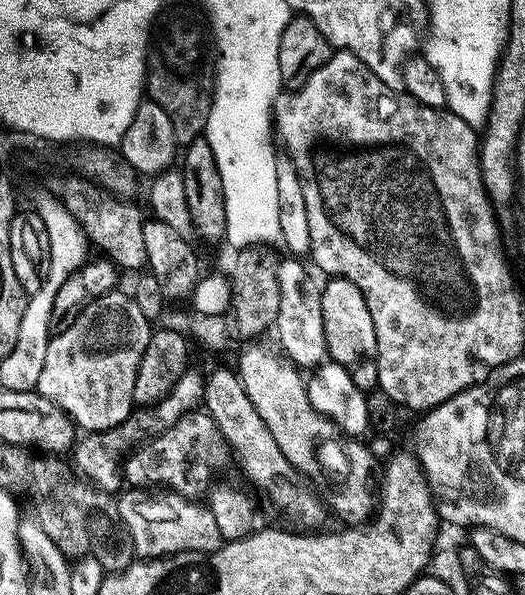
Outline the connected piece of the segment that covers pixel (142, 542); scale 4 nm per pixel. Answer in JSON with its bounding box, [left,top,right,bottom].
[116,489,224,559]

